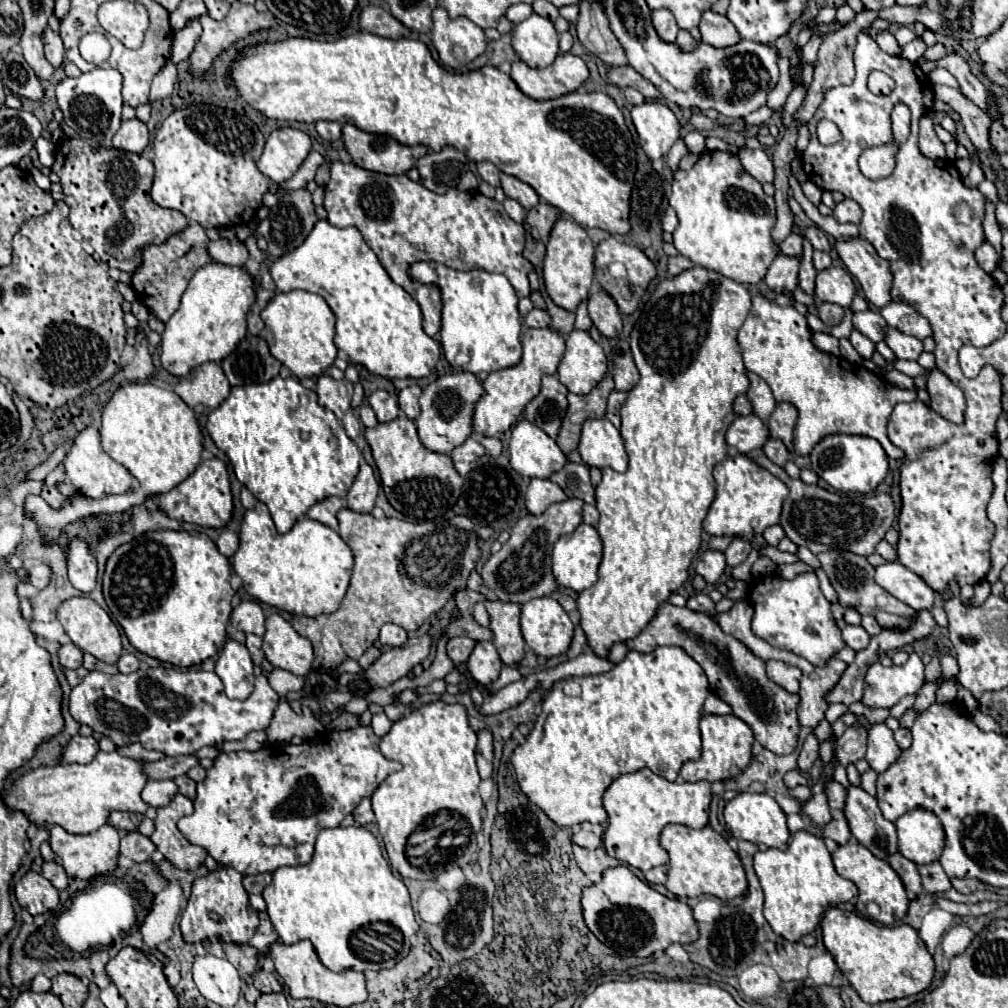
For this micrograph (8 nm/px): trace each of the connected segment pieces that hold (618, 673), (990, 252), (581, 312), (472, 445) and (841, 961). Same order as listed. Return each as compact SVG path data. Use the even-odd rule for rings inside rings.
M660 646L656 648L654 652L650 654L640 654L640 652L634 652L630 650L626 654L626 658L618 664L614 664L612 670L604 672L604 674L594 674L594 676L580 676L580 678L570 678L574 682L578 682L582 686L582 694L578 698L568 698L562 688L564 688L564 682L566 680L558 680L552 684L552 688L548 690L546 698L542 700L542 712L538 714L536 722L534 722L534 728L530 730L530 734L526 736L526 740L522 744L516 746L516 750L512 752L512 766L514 766L514 772L516 772L516 778L518 778L518 784L520 784L520 790L528 796L528 800L532 800L540 810L544 810L544 814L556 824L556 826L576 826L576 824L582 824L582 822L592 822L592 824L600 824L608 818L604 806L602 806L602 794L606 792L606 788L620 776L620 774L630 774L630 772L638 772L640 768L648 766L654 774L674 782L678 778L678 772L682 768L684 762L688 760L698 760L700 758L700 730L698 730L698 722L700 722L700 716L702 716L702 706L704 706L704 700L708 698L710 690L708 690L708 680L706 680L706 674L704 670L700 668L700 664L690 658L682 648L678 646Z
M984 242L978 250L976 250L976 260L980 262L982 270L988 270L988 274L992 274L998 266L998 254L994 250L994 246L990 242Z
M582 300L580 302L580 306L576 308L576 328L578 330L590 330L590 326L592 326L592 320L590 320L590 316L588 316L588 310L586 310L586 306L588 306L588 300Z
M468 438L464 444L460 444L460 446L450 454L450 458L452 458L454 462L460 462L460 460L464 460L464 462L474 462L476 458L480 458L480 456L484 456L484 454L486 454L484 446L480 446L476 440Z
M830 908L824 914L820 926L826 950L834 956L838 968L844 972L844 976L850 980L850 986L864 1002L876 1004L906 998L926 990L932 984L932 954L926 950L922 938L912 926L884 926L840 908Z

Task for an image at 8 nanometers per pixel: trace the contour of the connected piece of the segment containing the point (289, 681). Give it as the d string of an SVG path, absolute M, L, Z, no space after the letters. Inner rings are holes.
M274 668L274 670L270 672L268 682L270 682L270 686L272 686L282 698L286 698L288 692L296 692L296 690L302 688L300 676L294 676L292 672L282 672L280 668Z

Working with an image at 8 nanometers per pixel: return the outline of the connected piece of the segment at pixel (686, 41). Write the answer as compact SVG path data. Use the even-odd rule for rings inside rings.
M680 29L680 32L678 32L678 38L676 38L676 44L678 44L678 48L680 48L680 50L690 52L690 50L696 50L698 40L696 40L696 38L692 38L692 34L690 34L688 30Z

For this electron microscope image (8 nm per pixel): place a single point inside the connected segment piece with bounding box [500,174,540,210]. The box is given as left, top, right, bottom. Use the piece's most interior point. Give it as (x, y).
(525, 195)

